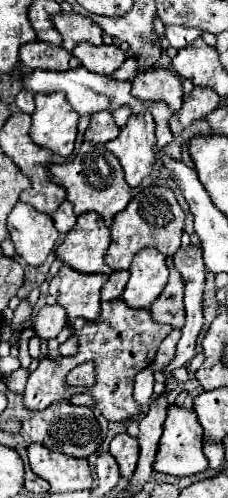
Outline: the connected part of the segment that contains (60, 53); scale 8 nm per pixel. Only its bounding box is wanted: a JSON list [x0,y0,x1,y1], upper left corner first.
[19,40,81,70]

